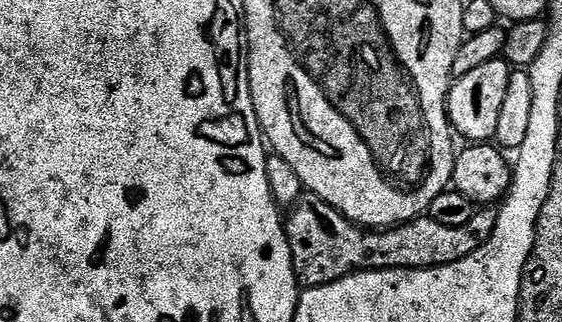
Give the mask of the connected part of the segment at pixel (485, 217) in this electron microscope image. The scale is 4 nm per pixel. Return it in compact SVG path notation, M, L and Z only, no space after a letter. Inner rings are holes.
M306 192L289 207L284 225L292 248L294 275L299 287L309 288L332 284L355 270L427 270L464 260L464 256L472 256L489 240L497 219L497 209L482 208L460 228L444 228L444 224L423 216L402 226L371 230L354 225L334 206Z

